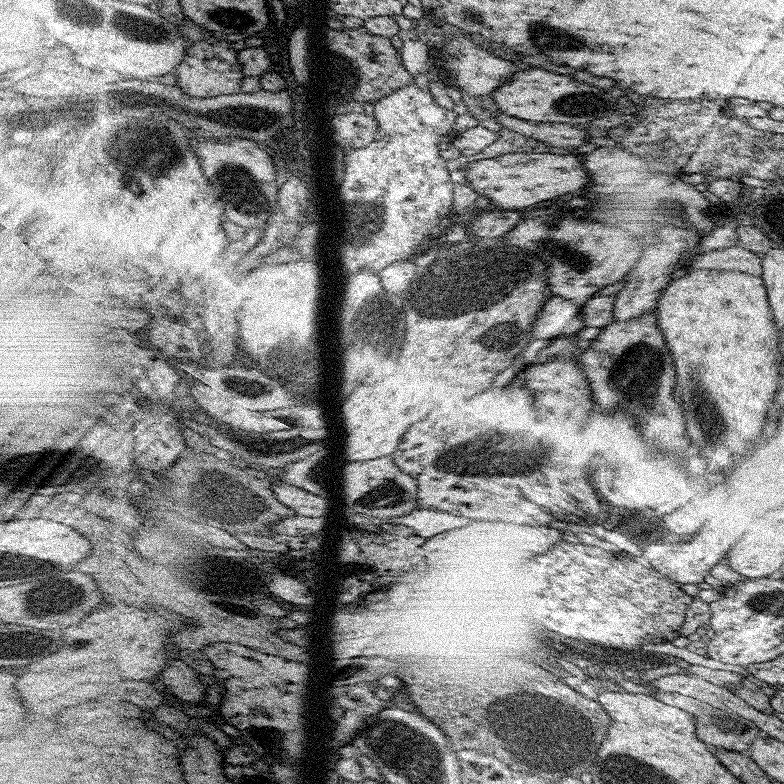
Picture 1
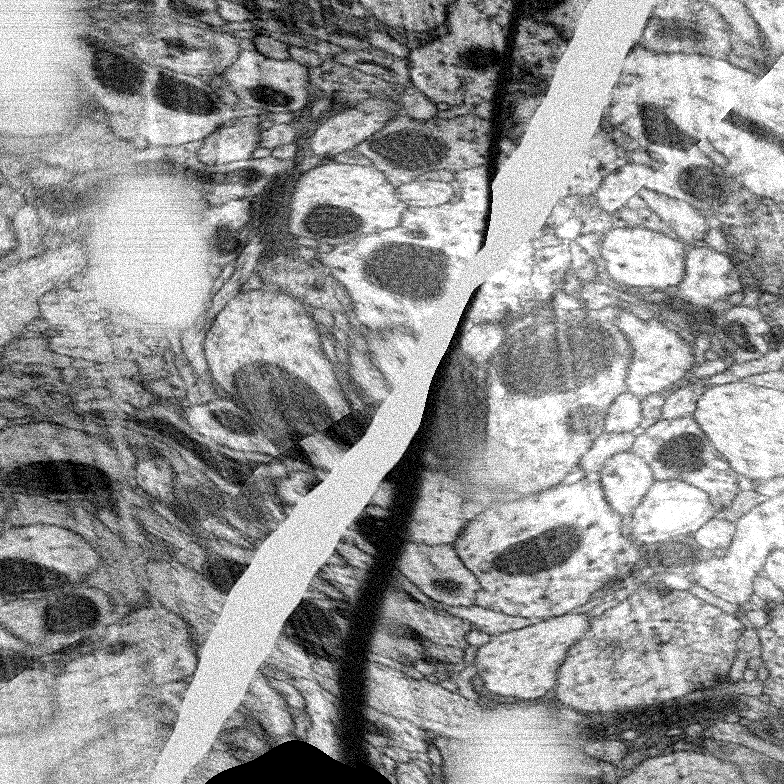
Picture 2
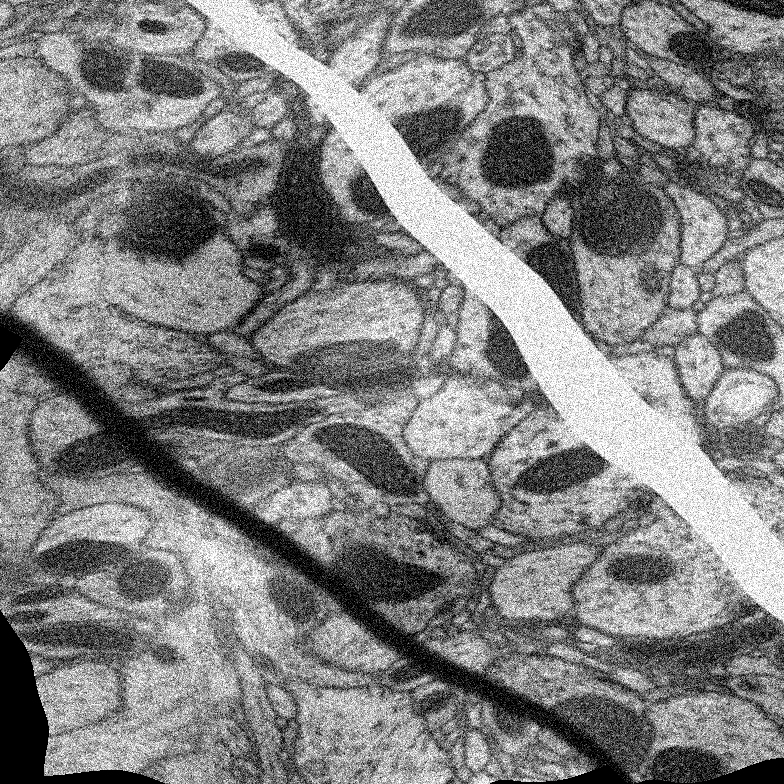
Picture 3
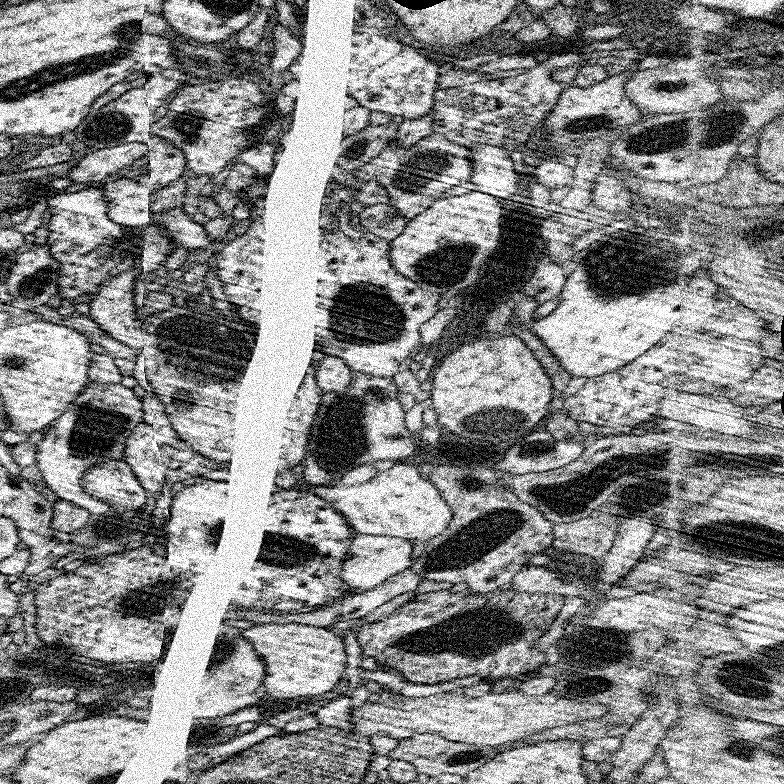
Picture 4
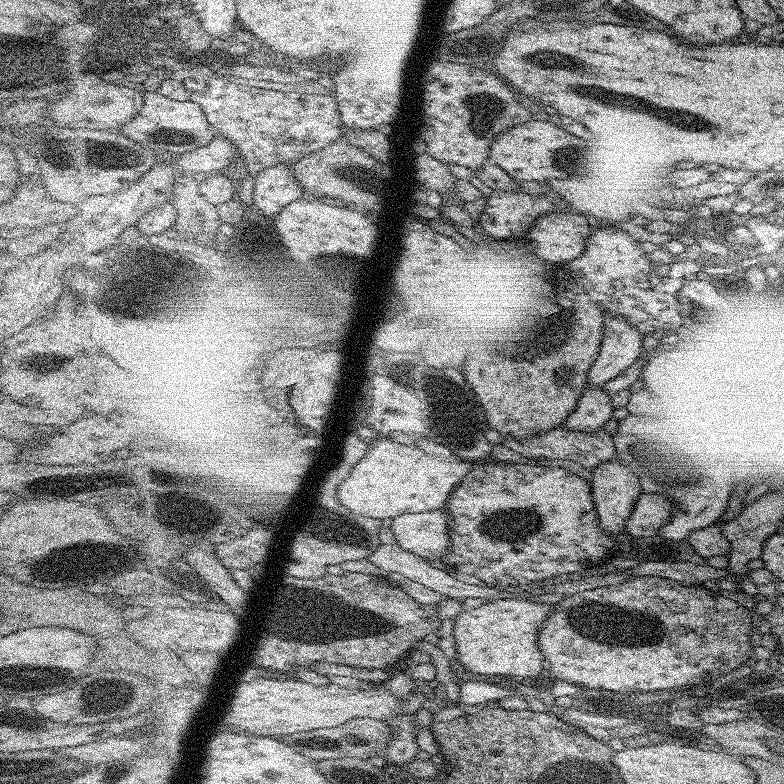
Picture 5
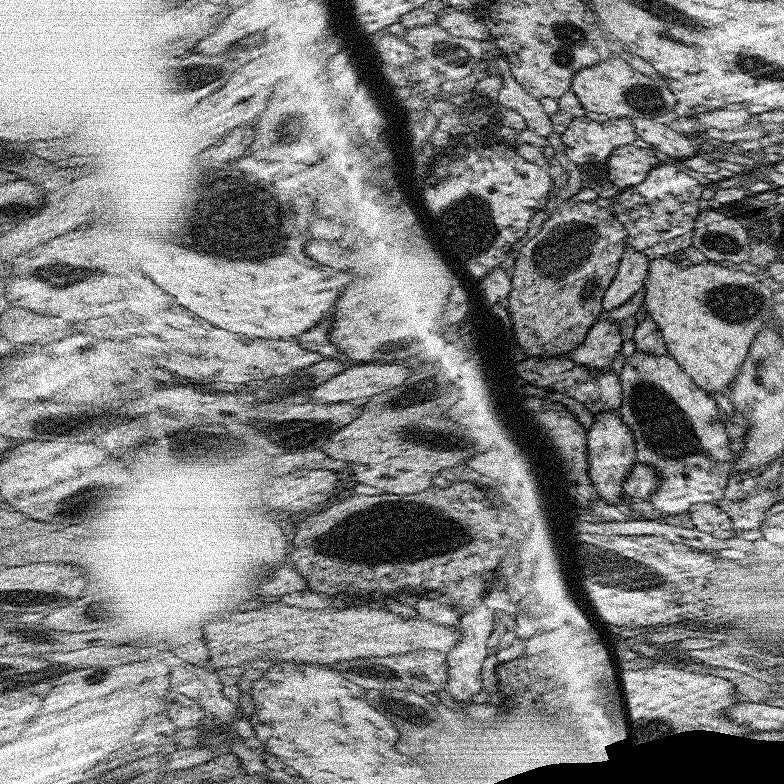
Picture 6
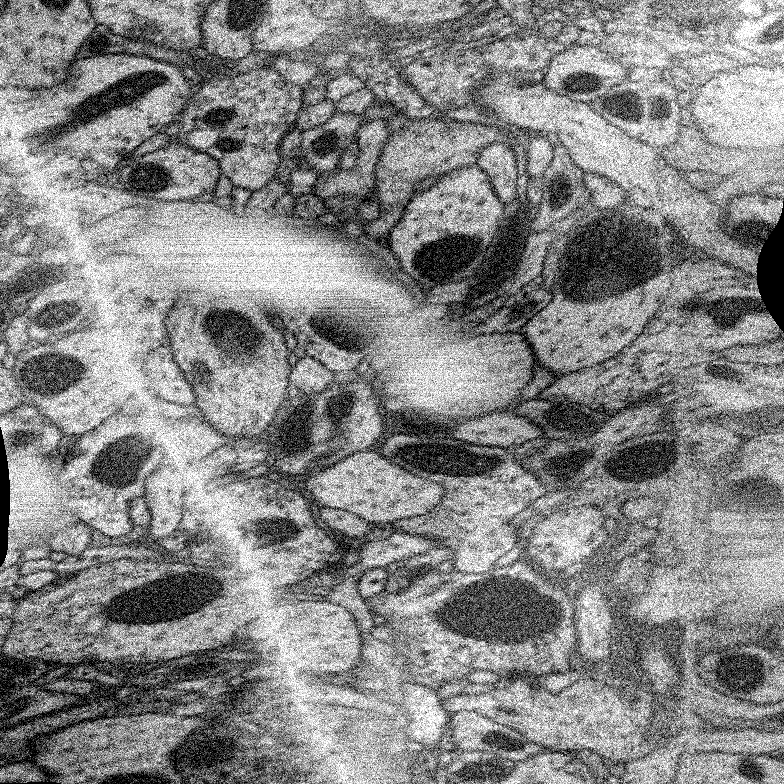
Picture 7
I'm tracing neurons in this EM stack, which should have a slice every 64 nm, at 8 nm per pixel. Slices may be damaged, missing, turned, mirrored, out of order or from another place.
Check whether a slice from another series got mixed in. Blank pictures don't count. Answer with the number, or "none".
none

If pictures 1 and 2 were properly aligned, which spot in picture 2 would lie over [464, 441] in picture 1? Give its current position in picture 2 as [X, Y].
[521, 541]

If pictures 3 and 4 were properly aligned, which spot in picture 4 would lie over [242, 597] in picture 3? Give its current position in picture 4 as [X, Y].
[642, 688]

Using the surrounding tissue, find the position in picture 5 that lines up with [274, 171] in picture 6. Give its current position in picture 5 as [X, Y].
[195, 251]

